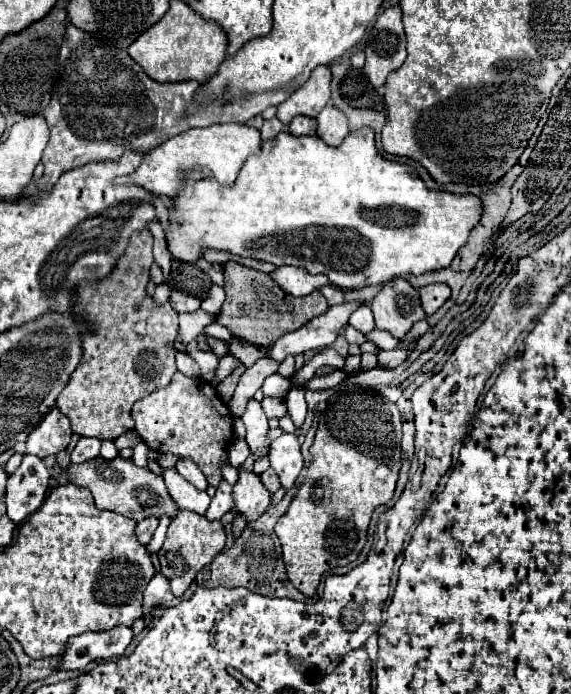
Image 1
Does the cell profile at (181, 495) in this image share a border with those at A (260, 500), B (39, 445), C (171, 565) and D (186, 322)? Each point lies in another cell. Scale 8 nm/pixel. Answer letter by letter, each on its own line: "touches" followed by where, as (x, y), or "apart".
A: apart
B: apart
C: touches (192, 510)
D: apart

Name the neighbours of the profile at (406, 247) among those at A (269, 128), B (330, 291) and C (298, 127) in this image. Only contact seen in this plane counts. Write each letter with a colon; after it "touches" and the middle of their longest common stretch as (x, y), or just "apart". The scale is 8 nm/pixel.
A: touches (274, 136)
B: touches (337, 287)
C: touches (299, 136)

